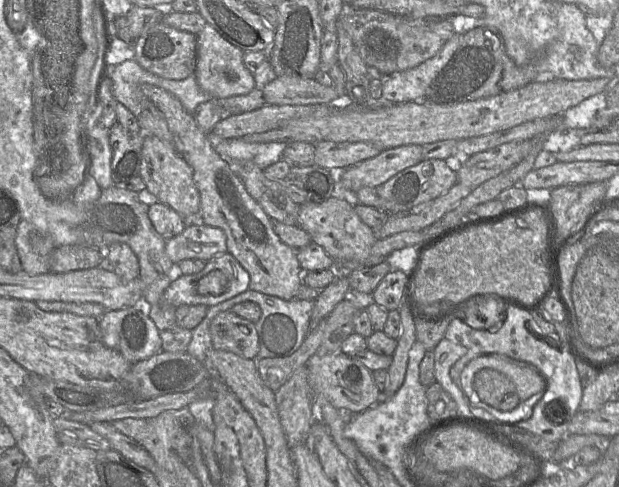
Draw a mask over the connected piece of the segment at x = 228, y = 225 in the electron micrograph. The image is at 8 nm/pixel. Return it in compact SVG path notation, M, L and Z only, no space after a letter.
M150 84L142 85L141 91L163 113L173 136L175 150L193 169L194 182L200 194L199 217L202 223L224 231L227 252L233 255L250 275L249 290L276 296L283 300L295 299L296 292L303 283L303 270L297 260L296 250L283 243L276 235L270 218L263 208L249 195L240 177L232 170L230 163L215 151L213 137L198 127L194 115L187 112L173 94Z

